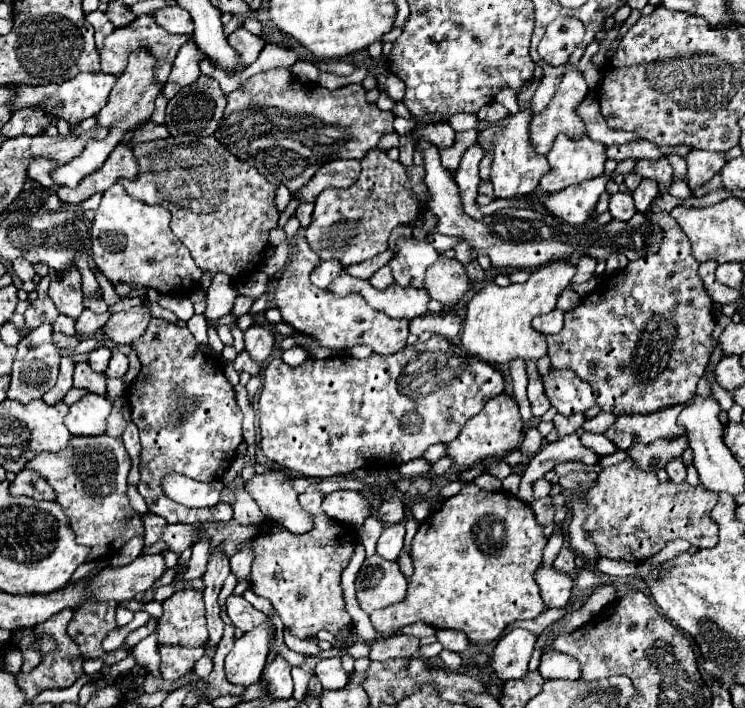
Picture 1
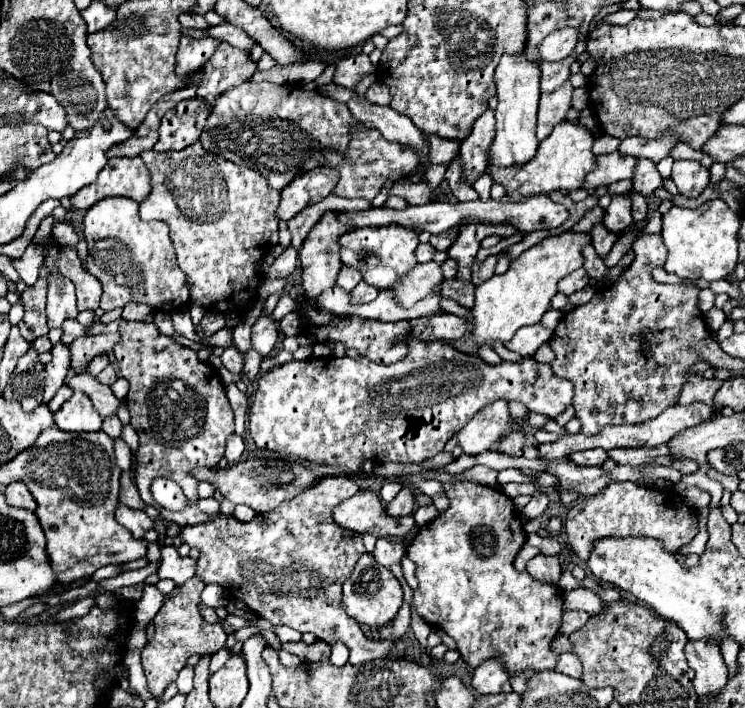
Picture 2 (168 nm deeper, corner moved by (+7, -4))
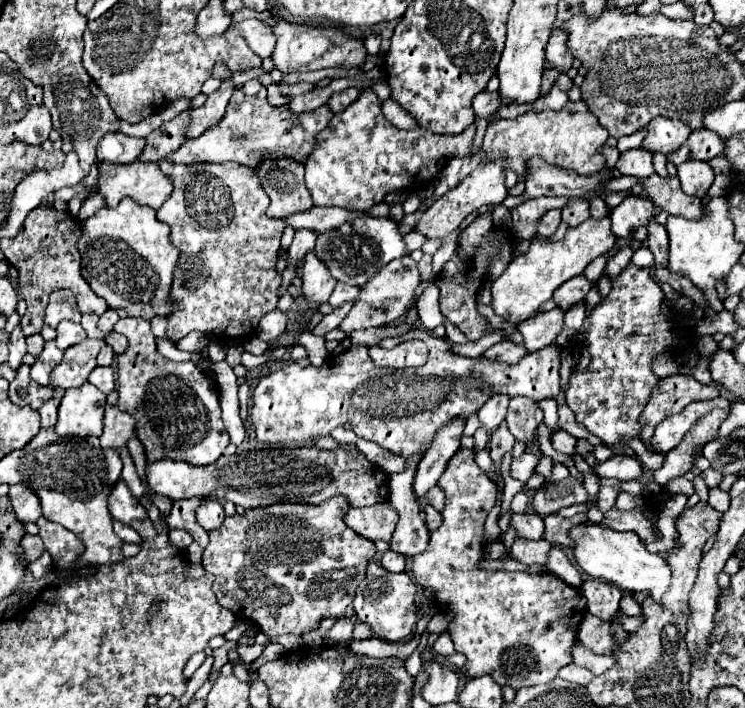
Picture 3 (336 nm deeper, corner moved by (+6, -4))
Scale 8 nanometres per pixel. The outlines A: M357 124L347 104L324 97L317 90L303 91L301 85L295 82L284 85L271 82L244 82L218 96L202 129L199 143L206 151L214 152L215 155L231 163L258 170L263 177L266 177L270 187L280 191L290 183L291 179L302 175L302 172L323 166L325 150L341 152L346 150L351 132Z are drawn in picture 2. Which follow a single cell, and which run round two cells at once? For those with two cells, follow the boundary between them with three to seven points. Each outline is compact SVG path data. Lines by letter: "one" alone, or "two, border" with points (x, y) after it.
A: one

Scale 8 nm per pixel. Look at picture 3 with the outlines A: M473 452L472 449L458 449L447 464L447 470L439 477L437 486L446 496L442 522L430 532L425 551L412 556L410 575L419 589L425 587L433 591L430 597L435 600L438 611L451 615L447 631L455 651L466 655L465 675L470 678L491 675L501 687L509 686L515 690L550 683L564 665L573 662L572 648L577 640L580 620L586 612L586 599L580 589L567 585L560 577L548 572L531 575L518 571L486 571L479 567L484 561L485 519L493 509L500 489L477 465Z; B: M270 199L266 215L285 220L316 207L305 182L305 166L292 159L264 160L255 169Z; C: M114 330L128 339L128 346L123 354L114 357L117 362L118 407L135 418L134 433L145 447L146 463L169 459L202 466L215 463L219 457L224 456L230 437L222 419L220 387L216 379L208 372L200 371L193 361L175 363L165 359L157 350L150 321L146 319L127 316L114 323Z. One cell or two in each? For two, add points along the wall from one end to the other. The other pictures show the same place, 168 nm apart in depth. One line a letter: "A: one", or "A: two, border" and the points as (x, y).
A: one
B: one
C: one

